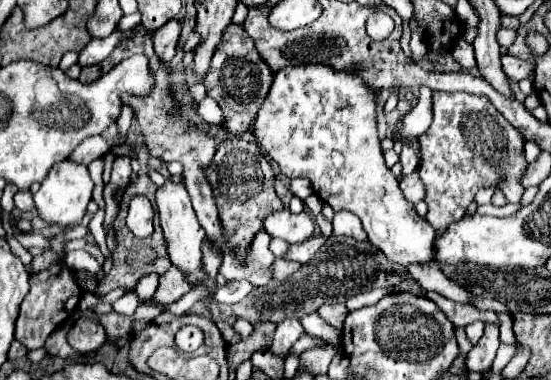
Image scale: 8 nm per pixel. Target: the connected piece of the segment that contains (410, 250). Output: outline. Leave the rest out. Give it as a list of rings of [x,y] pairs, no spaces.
[[[330,65],[278,69],[252,133],[286,177],[310,179],[314,193],[334,211],[354,213],[386,257],[400,265],[432,263],[436,233],[406,201],[384,161],[376,127],[376,93],[362,83],[358,71],[338,71]]]

